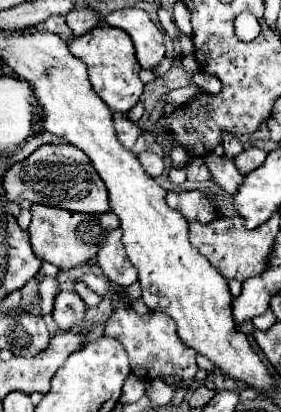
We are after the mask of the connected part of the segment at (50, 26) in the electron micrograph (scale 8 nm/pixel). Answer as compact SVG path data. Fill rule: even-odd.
M57 16L57 18L49 18L37 26L31 26L31 28L25 28L25 32L37 32L37 30L49 30L49 32L55 32L59 34L63 40L69 40L71 38L71 30L69 26L65 24L65 16Z

